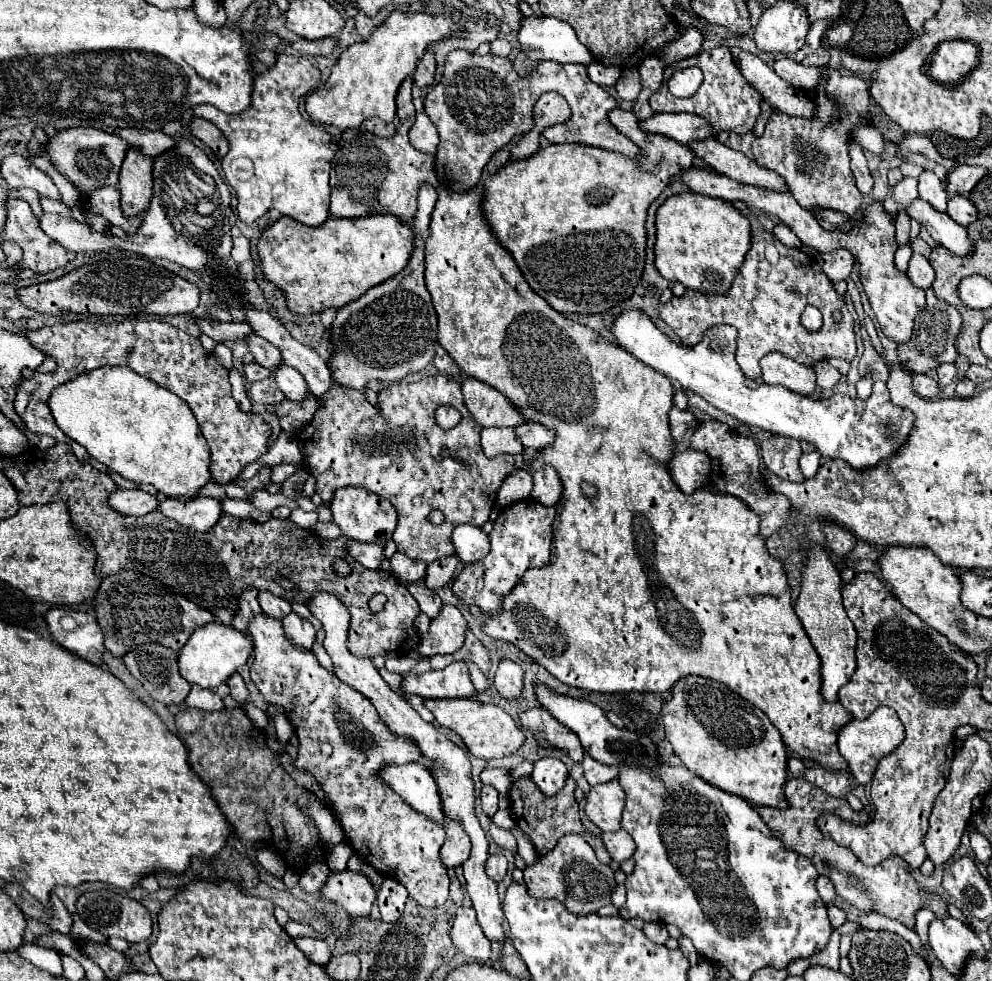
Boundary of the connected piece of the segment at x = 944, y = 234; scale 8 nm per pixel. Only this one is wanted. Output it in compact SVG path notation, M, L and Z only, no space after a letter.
M916 197L906 207L904 213L908 217L912 217L914 221L922 223L938 245L944 245L946 249L950 249L956 255L968 255L970 253L972 243L966 235L966 229L960 227L956 221L952 221L946 213L938 213L932 205L926 205L926 201L922 201L920 197Z

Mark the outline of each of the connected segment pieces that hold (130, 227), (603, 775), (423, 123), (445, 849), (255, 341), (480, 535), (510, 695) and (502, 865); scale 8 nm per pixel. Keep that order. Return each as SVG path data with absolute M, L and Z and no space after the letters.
M104 187L94 191L92 195L84 197L82 203L96 215L104 215L112 225L122 227L126 233L134 233L140 227L142 217L134 217L134 219L126 219L122 215L120 209L120 193L114 187Z
M584 755L582 767L584 767L584 777L586 777L586 781L588 781L590 787L594 787L594 785L602 785L602 783L608 783L608 781L612 781L612 779L618 777L618 767L600 765L598 761L594 761L594 759L588 757L588 755Z
M416 113L416 123L410 129L410 143L426 155L434 155L438 147L438 131L426 113Z
M450 819L444 821L446 829L446 843L440 849L440 859L446 865L446 869L454 869L462 865L470 853L470 839L462 831L462 827Z
M256 335L256 337L250 337L250 341L246 341L246 345L248 345L248 351L254 355L254 359L256 359L258 365L264 365L270 371L274 371L282 363L278 347L270 345L266 339L262 339L262 337Z
M460 525L452 533L452 543L456 549L456 555L464 565L480 561L490 551L488 535L472 525Z
M510 659L500 661L498 671L494 675L494 687L502 699L510 701L520 697L524 689L524 669Z
M502 853L498 855L490 855L488 863L486 863L486 873L494 879L494 881L502 881L504 875L506 875L506 869L508 869L508 861Z

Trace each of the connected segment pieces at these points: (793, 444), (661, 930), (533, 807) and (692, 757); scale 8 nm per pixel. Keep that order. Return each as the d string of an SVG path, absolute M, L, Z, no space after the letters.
M770 437L762 443L762 459L766 467L782 481L800 483L804 477L798 469L798 459L802 455L800 441L790 437Z
M646 923L642 931L646 933L646 937L648 937L650 941L654 941L654 943L658 943L658 945L664 945L664 943L668 941L668 937L670 937L668 931L666 931L666 927L660 925L660 923Z
M520 777L518 781L512 783L510 793L508 793L512 819L514 819L516 827L522 829L522 833L526 833L526 835L532 839L532 843L534 843L534 847L536 847L536 851L538 851L540 855L550 853L550 849L554 849L554 845L558 843L560 837L564 837L564 835L568 835L568 833L578 833L578 835L582 835L582 837L590 843L590 847L594 849L598 861L610 865L612 859L610 859L610 855L606 853L602 839L600 839L598 835L586 833L586 827L584 827L582 821L580 821L578 801L574 799L574 789L576 789L576 783L574 783L574 779L570 777L570 779L566 781L566 787L564 787L556 797L544 797L530 777Z
M700 675L682 677L666 695L662 723L674 753L692 773L726 793L750 801L754 807L788 807L782 791L788 755L778 729L770 723L766 713L744 701L726 685Z

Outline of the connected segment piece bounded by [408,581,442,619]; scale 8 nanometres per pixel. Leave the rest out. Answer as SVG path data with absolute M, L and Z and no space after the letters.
M418 581L418 583L414 583L414 585L408 585L408 591L410 591L412 597L416 597L416 601L418 601L422 613L426 613L430 619L434 619L434 617L440 613L442 601L440 601L438 593L430 591L430 589L424 585L424 581Z

